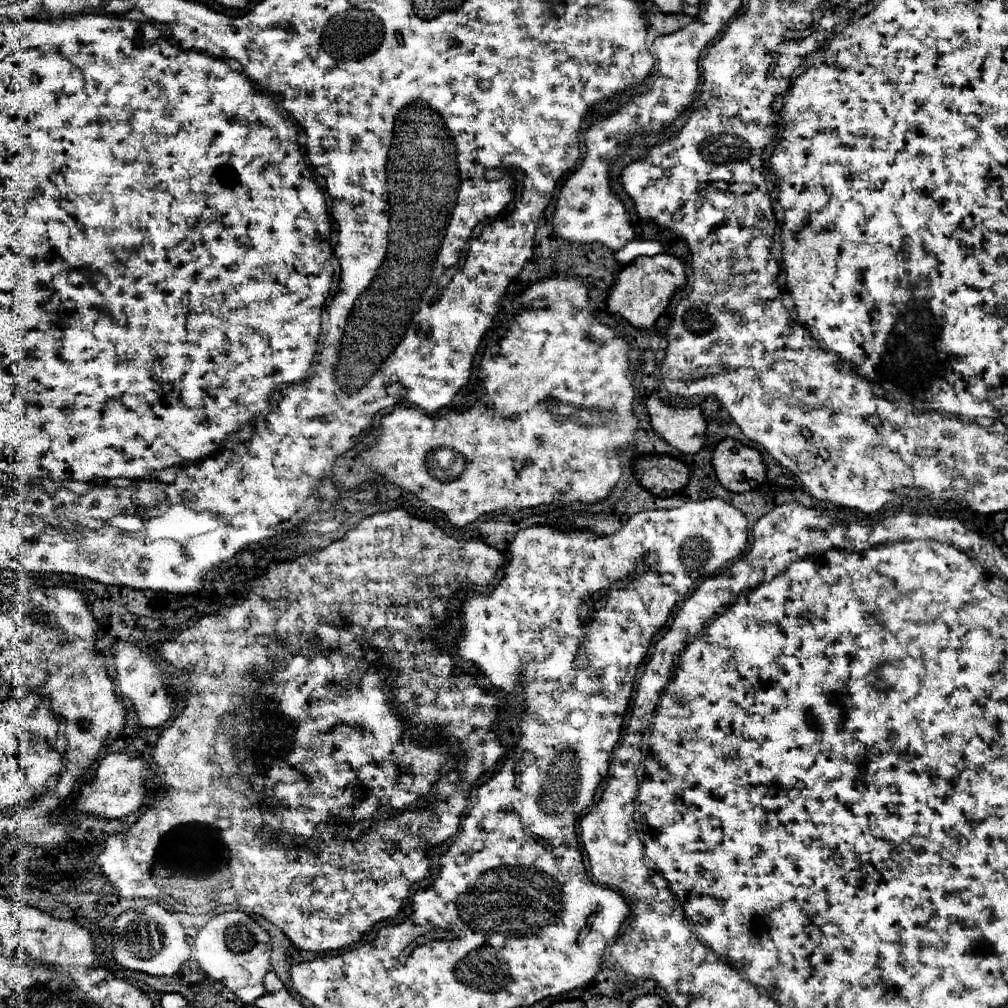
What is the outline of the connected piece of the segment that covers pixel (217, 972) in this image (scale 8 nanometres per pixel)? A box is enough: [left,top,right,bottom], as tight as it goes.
[194,912,270,1004]

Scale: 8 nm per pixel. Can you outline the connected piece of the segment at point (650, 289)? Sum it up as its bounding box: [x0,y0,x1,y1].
[606,254,686,330]

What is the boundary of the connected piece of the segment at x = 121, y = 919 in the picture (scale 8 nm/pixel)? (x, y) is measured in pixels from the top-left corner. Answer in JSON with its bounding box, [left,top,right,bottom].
[114,902,190,976]

